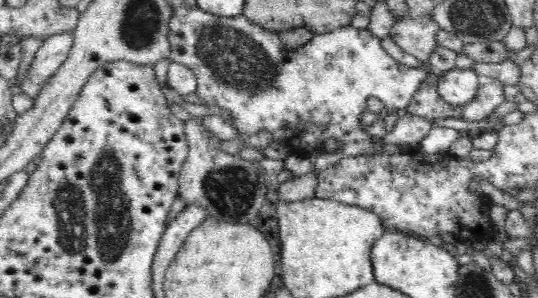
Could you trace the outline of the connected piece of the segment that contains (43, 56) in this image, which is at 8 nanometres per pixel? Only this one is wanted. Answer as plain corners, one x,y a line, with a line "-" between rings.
61,31
44,39
23,81
22,91
34,100
39,96
42,84
47,82
69,57
73,47
74,31

